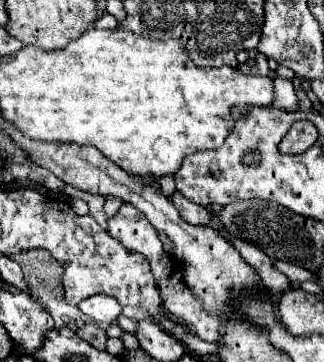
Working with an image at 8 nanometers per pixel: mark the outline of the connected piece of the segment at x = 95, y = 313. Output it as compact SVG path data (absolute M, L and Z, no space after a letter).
M97 295L97 297L89 297L85 301L81 301L77 307L83 315L87 315L91 321L95 323L113 323L117 319L117 301L113 297L105 297L105 295Z

